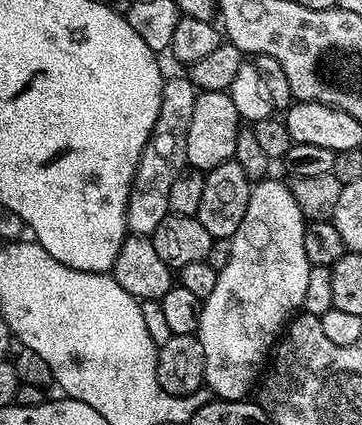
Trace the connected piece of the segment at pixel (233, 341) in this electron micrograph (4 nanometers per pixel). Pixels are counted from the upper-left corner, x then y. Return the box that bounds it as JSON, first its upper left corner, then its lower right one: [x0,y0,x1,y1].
[197,176,312,402]

